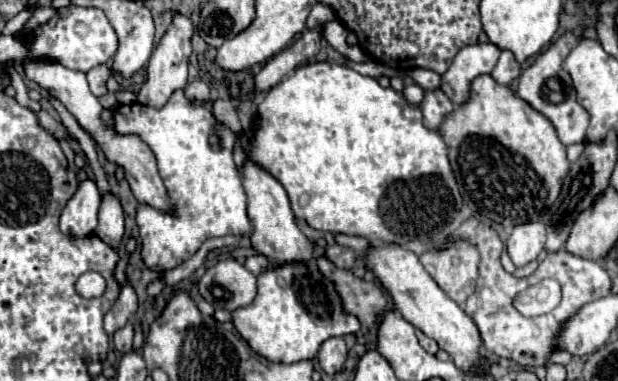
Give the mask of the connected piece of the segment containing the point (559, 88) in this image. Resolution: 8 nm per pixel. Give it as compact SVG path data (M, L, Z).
M572 32L562 34L546 52L542 52L534 60L534 64L528 70L522 72L522 76L518 80L518 96L524 98L526 102L530 102L538 112L542 112L544 116L550 118L550 122L554 124L558 138L564 146L584 142L586 140L586 128L590 122L586 108L580 106L576 100L576 90L572 86L570 74L564 74L564 70L562 70L562 62L570 54L570 50L578 44L578 40L580 38L576 38Z

